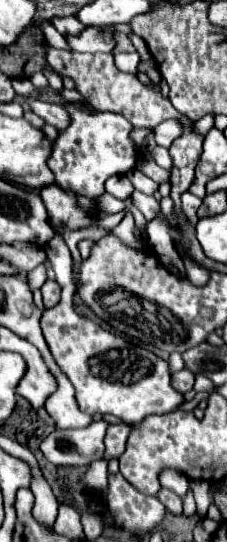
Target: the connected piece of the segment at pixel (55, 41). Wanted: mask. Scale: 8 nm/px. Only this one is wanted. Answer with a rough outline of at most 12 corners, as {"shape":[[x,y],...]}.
{"shape":[[43,26],[49,46],[57,50],[69,50],[67,40],[51,26]]}

